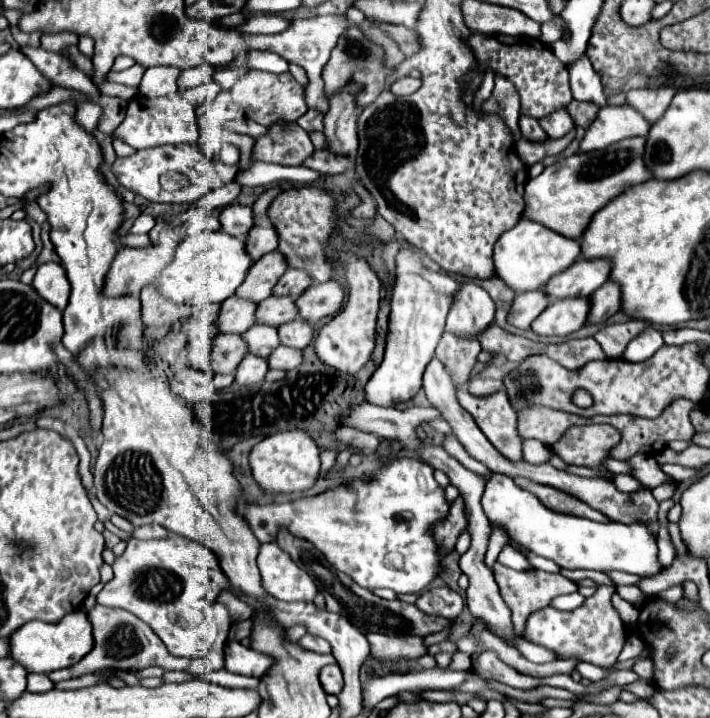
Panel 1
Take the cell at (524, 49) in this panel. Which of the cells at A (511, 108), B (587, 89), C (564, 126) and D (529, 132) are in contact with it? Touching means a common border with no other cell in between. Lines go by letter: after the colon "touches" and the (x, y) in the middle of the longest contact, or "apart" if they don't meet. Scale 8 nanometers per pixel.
A: touches (514, 87)
B: touches (569, 82)
C: touches (551, 112)
D: touches (530, 115)

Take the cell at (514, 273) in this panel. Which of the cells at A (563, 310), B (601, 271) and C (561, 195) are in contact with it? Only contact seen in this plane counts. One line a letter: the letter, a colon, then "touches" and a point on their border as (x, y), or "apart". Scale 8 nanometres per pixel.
A: apart
B: touches (560, 272)
C: touches (550, 228)

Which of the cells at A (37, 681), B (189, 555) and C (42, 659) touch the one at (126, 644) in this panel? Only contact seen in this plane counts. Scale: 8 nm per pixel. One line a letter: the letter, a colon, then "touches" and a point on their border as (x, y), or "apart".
A: touches (50, 679)
B: touches (154, 632)
C: touches (86, 654)

